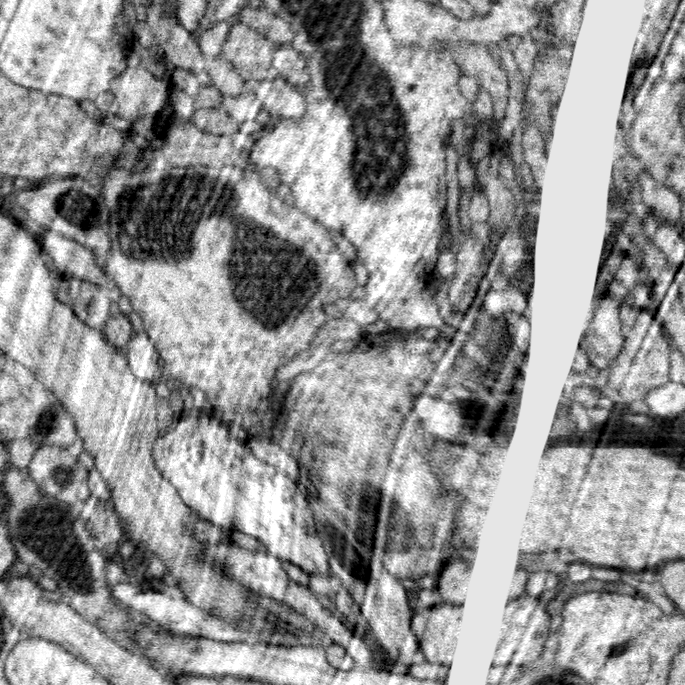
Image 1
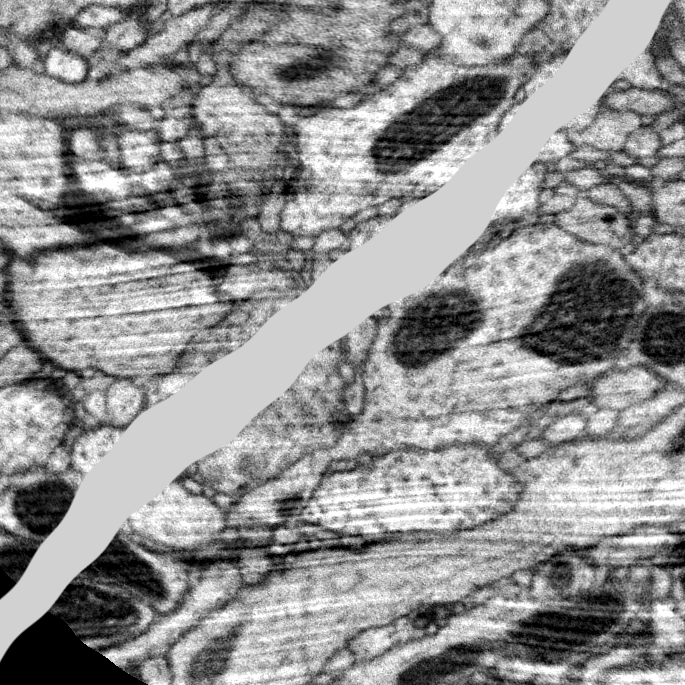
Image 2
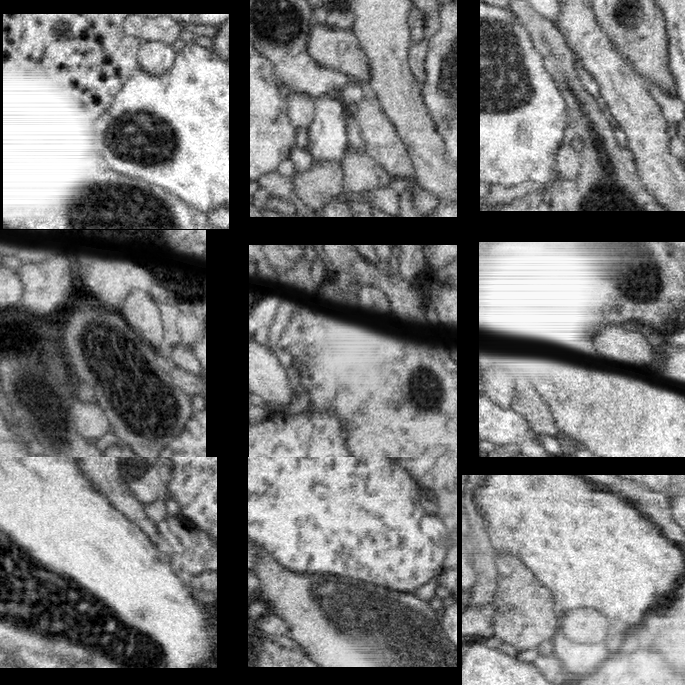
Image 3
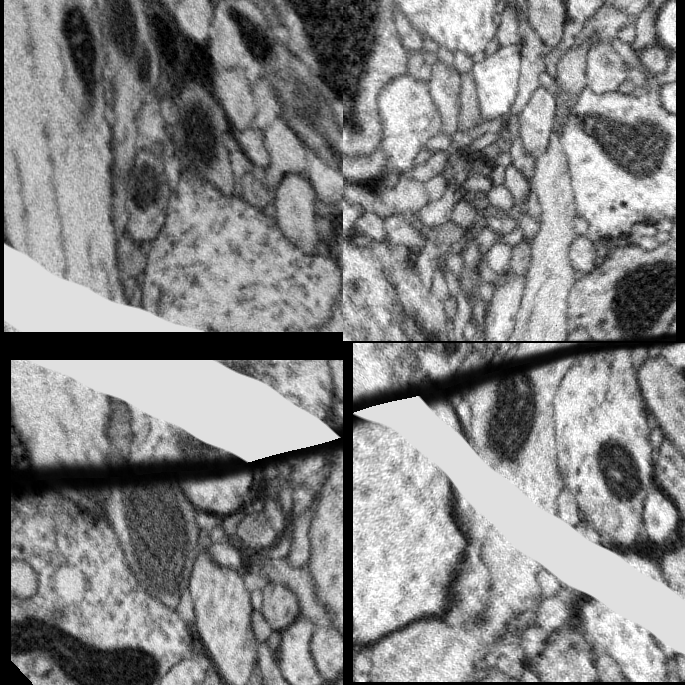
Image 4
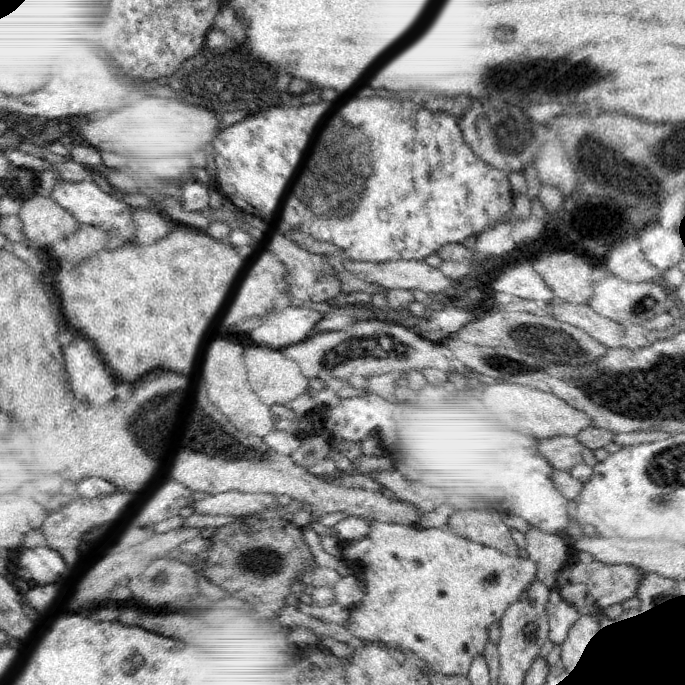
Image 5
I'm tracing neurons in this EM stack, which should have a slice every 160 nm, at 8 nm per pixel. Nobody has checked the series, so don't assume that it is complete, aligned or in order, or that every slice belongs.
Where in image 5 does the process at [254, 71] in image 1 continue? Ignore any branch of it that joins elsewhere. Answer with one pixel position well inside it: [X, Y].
[487, 528]

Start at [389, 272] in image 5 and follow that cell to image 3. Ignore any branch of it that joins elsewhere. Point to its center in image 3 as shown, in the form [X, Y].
[263, 375]

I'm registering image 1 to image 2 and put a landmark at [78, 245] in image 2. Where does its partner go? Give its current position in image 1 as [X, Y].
[657, 458]

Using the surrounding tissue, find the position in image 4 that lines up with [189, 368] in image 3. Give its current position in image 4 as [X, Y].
[255, 168]

